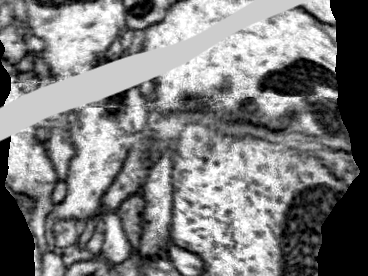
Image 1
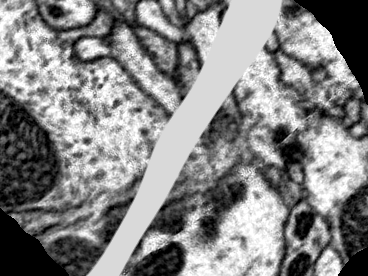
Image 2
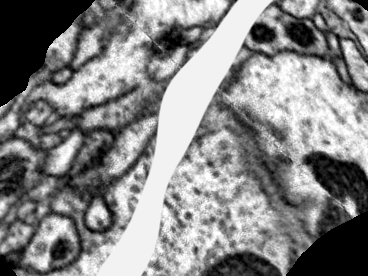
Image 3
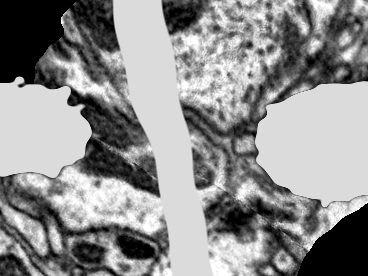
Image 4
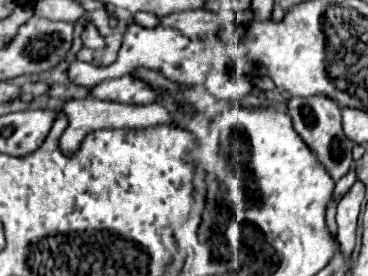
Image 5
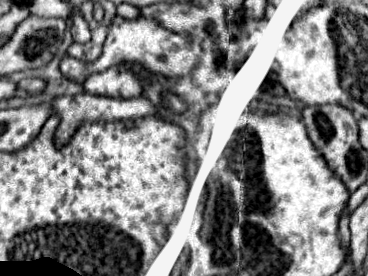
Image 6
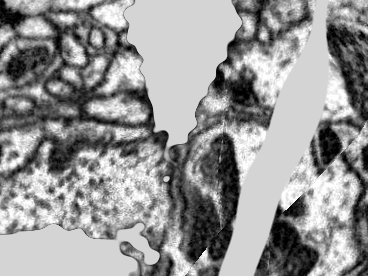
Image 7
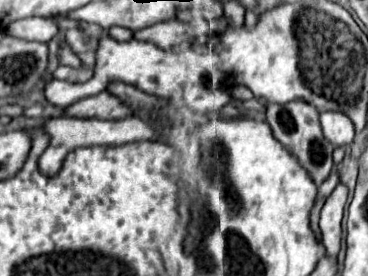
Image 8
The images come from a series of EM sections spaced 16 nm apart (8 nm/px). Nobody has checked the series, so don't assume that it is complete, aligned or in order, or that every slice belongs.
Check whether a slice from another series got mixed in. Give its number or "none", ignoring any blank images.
none

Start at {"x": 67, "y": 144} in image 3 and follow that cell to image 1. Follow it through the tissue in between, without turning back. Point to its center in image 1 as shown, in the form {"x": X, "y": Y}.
{"x": 117, "y": 247}

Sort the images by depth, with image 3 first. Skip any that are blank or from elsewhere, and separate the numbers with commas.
3, 1, 2, 8, 5, 6, 7, 4

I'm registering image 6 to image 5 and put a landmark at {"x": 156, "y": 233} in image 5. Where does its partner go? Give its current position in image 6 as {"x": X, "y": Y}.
{"x": 147, "y": 228}

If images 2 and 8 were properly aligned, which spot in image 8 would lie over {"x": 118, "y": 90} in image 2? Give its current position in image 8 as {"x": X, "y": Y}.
{"x": 104, "y": 164}

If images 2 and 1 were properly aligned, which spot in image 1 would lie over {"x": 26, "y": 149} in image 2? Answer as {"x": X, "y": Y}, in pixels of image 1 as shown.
{"x": 305, "y": 239}

